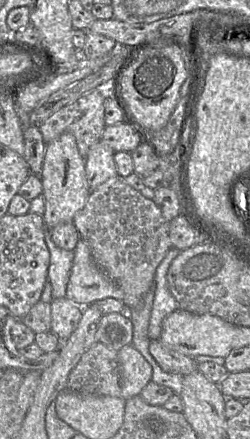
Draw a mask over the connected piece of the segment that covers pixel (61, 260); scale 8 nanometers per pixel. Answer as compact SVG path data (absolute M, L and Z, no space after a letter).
M45 224L44 236L45 244L50 253L47 281L50 281L52 298L54 300L65 297L66 295L66 288L74 259L74 251L65 250L55 245L51 238L51 229L45 227Z

